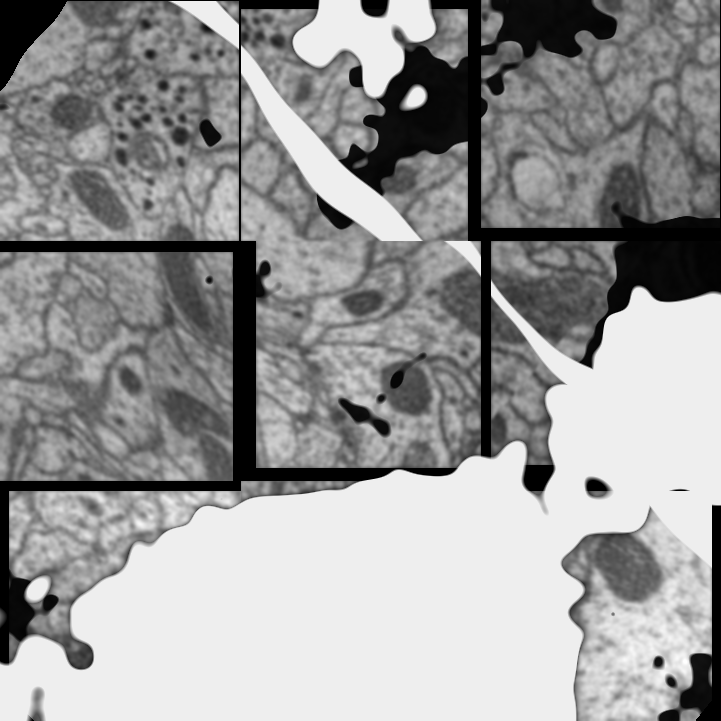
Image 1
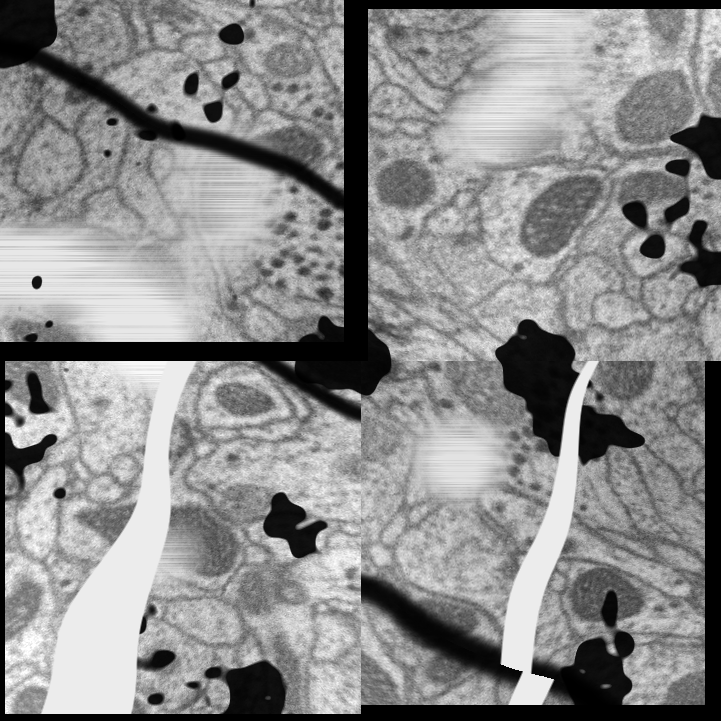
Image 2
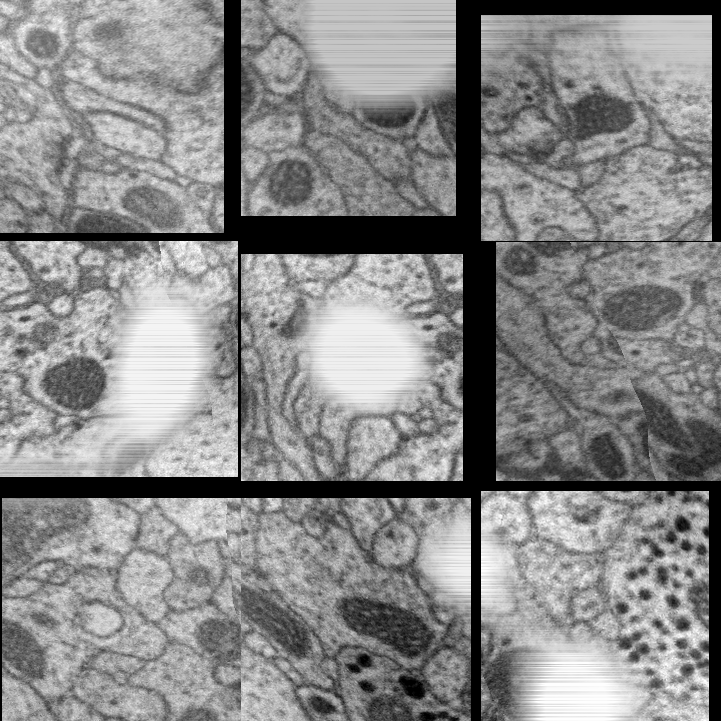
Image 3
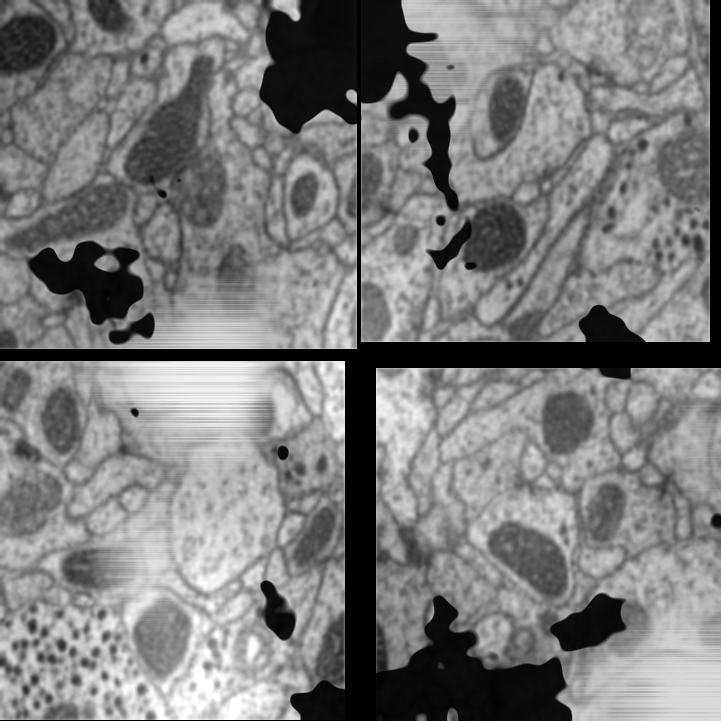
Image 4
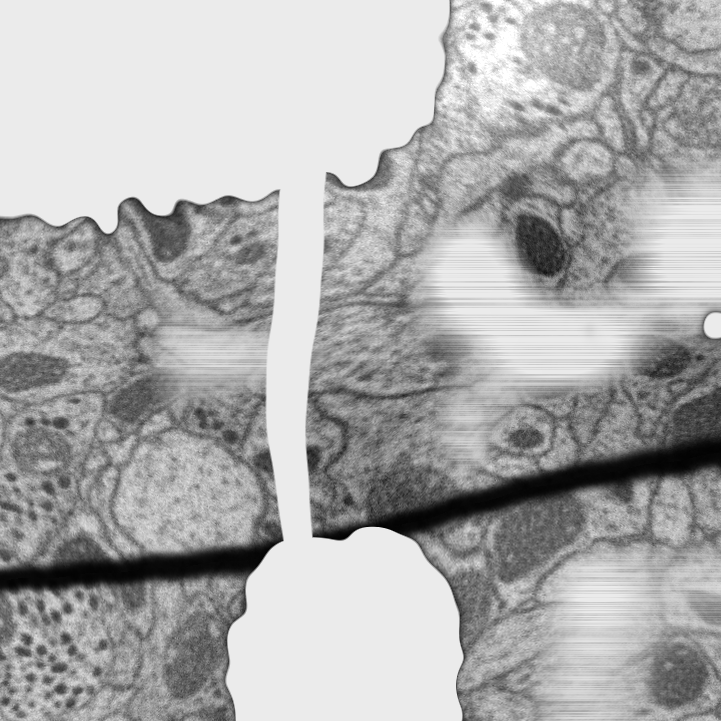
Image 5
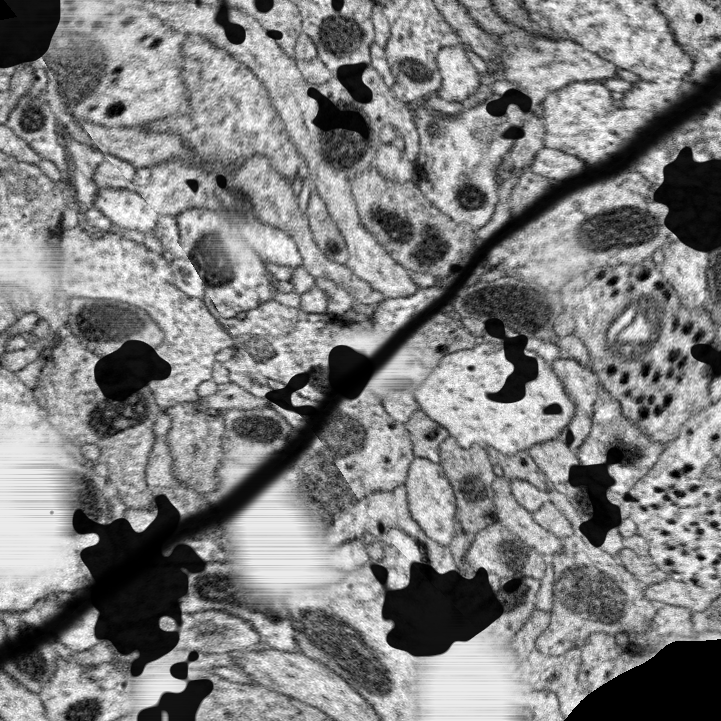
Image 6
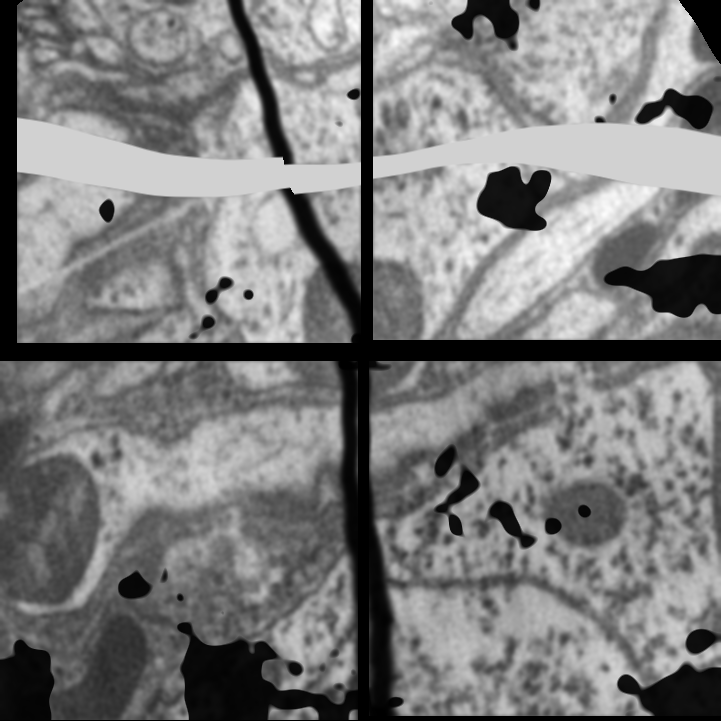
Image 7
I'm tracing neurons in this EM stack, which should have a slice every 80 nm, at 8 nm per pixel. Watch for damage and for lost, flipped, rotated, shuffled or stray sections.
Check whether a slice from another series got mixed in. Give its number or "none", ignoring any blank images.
7

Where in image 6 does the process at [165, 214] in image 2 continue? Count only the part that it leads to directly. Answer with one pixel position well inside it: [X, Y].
[520, 522]

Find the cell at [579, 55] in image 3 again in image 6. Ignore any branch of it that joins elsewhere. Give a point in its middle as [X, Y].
[457, 173]

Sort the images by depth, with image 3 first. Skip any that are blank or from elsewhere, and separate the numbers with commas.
3, 1, 6, 5, 4, 2

